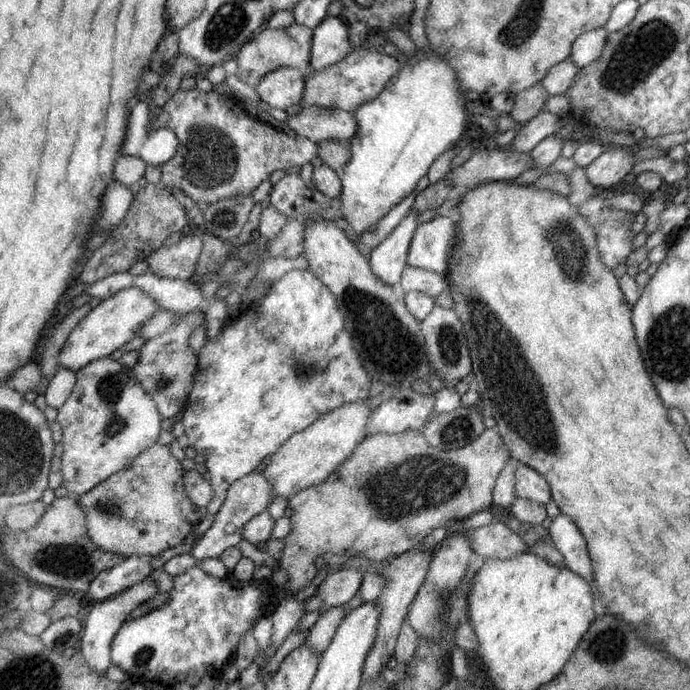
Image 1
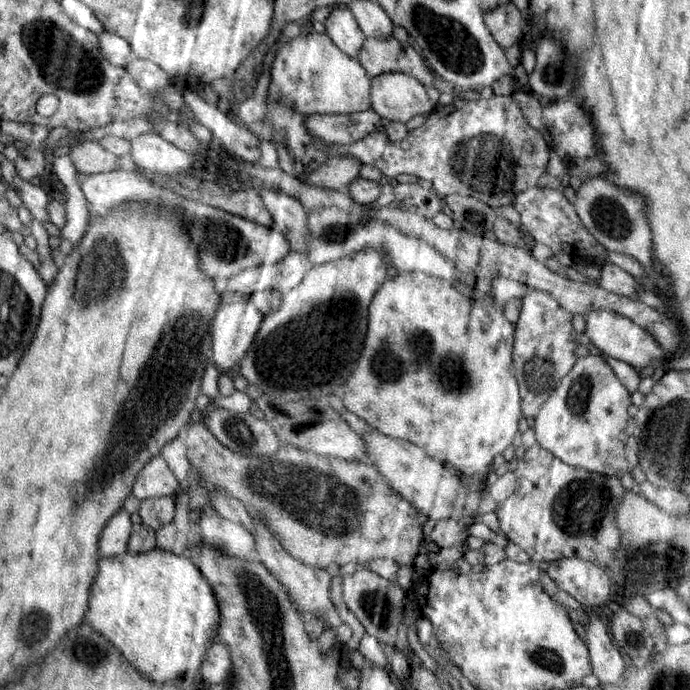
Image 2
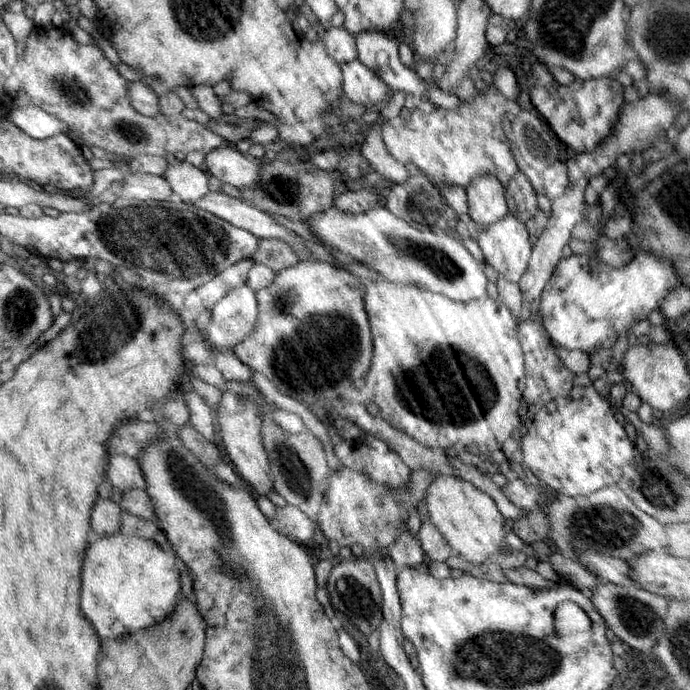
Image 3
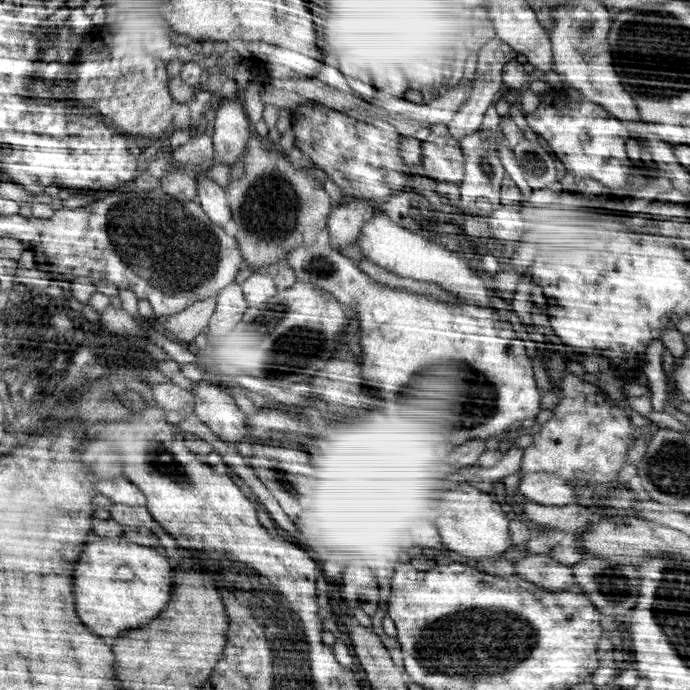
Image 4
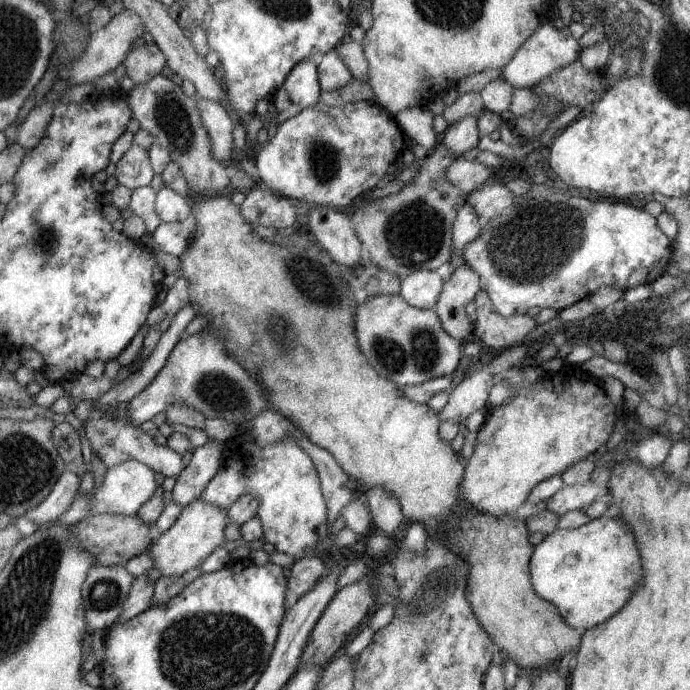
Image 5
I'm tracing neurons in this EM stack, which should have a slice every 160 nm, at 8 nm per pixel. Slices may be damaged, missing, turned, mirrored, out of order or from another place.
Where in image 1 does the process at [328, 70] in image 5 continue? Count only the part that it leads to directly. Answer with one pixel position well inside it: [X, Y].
[282, 90]

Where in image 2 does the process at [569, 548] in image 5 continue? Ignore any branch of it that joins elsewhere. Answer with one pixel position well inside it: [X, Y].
[159, 612]

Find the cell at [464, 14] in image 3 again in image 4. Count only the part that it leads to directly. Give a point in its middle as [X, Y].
[489, 60]

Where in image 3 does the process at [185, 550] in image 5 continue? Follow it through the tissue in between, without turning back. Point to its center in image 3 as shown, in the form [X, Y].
[471, 522]

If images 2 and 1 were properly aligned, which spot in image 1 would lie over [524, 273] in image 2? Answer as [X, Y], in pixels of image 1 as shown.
[187, 276]

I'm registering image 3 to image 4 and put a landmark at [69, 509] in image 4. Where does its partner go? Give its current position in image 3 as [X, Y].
[59, 483]

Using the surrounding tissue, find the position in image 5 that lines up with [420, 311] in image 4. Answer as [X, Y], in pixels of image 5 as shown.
[266, 309]

